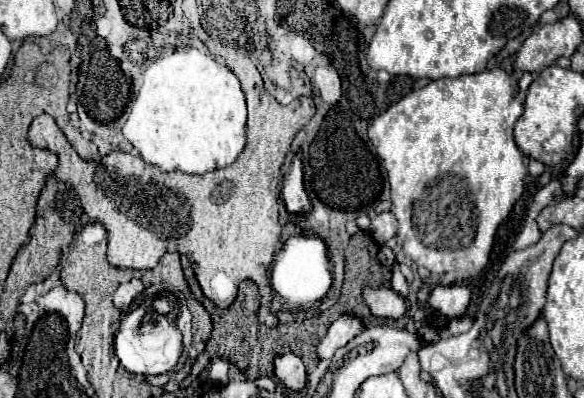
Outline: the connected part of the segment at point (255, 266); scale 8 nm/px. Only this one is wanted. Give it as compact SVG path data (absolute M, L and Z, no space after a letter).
M202 20L190 22L194 34L206 44L206 48L230 64L228 68L238 76L242 92L246 94L248 142L234 164L198 176L184 172L162 172L160 168L146 164L140 156L126 152L110 152L100 162L86 162L76 154L54 118L48 114L34 118L28 130L28 142L34 148L46 148L58 154L60 162L56 176L76 188L86 214L96 222L102 222L108 230L108 262L112 266L152 270L166 252L186 254L208 300L212 300L218 308L228 308L236 298L238 284L242 280L252 280L262 296L258 312L260 324L276 326L278 320L270 312L272 288L268 268L280 248L280 166L294 136L308 124L316 113L316 107L312 98L304 96L296 98L289 105L278 104L278 100L266 92L262 76L248 56L240 56L236 48L210 38L202 28Z

